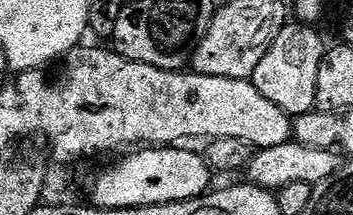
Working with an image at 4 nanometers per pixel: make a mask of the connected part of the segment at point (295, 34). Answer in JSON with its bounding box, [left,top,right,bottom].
[250,22,325,118]

